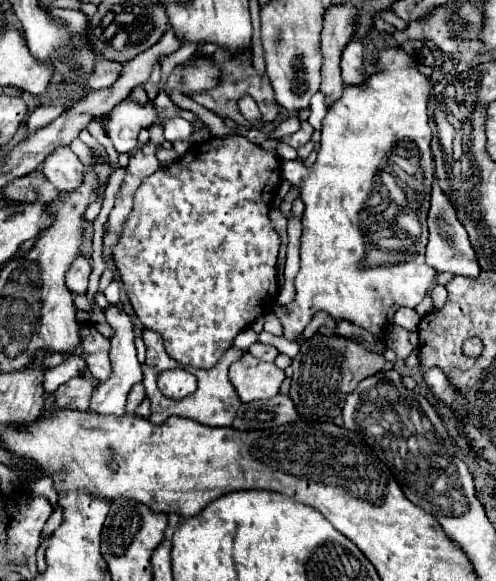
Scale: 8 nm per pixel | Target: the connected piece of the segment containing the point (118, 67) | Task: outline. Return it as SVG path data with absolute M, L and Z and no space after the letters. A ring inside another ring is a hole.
M100 60L96 64L96 68L92 70L92 74L88 76L88 86L92 90L104 90L104 88L110 88L118 78L120 78L120 72L122 72L122 62L110 62L110 60Z

